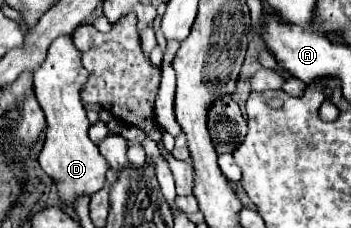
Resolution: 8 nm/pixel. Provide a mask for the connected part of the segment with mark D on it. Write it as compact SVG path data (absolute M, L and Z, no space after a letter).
M69 35L57 37L47 51L47 59L33 73L33 91L47 119L47 135L39 153L39 165L57 181L61 199L71 205L77 195L91 195L99 191L103 187L105 173L109 171L107 161L87 135L89 121L81 103L83 83L87 83L87 69L83 69L79 49L75 49L75 43Z

